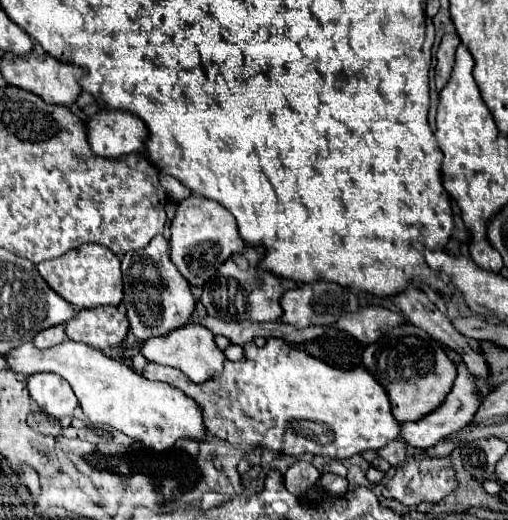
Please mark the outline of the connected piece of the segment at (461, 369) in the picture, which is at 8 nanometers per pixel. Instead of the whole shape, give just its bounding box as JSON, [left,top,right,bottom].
[402,359,484,449]

